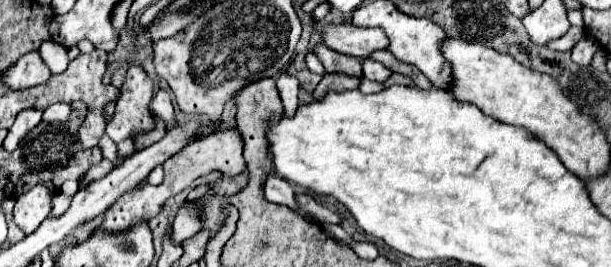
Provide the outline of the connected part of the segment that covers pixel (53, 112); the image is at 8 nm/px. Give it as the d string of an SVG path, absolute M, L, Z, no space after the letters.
M54 103L52 107L44 109L44 121L64 123L68 121L68 115L70 115L70 105L64 105L64 103Z

